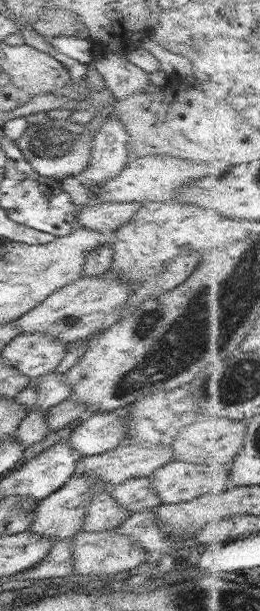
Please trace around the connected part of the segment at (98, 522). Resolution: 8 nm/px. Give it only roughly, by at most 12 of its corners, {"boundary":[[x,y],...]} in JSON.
{"boundary":[[110,491],[93,495],[82,530],[103,532],[130,514]]}

